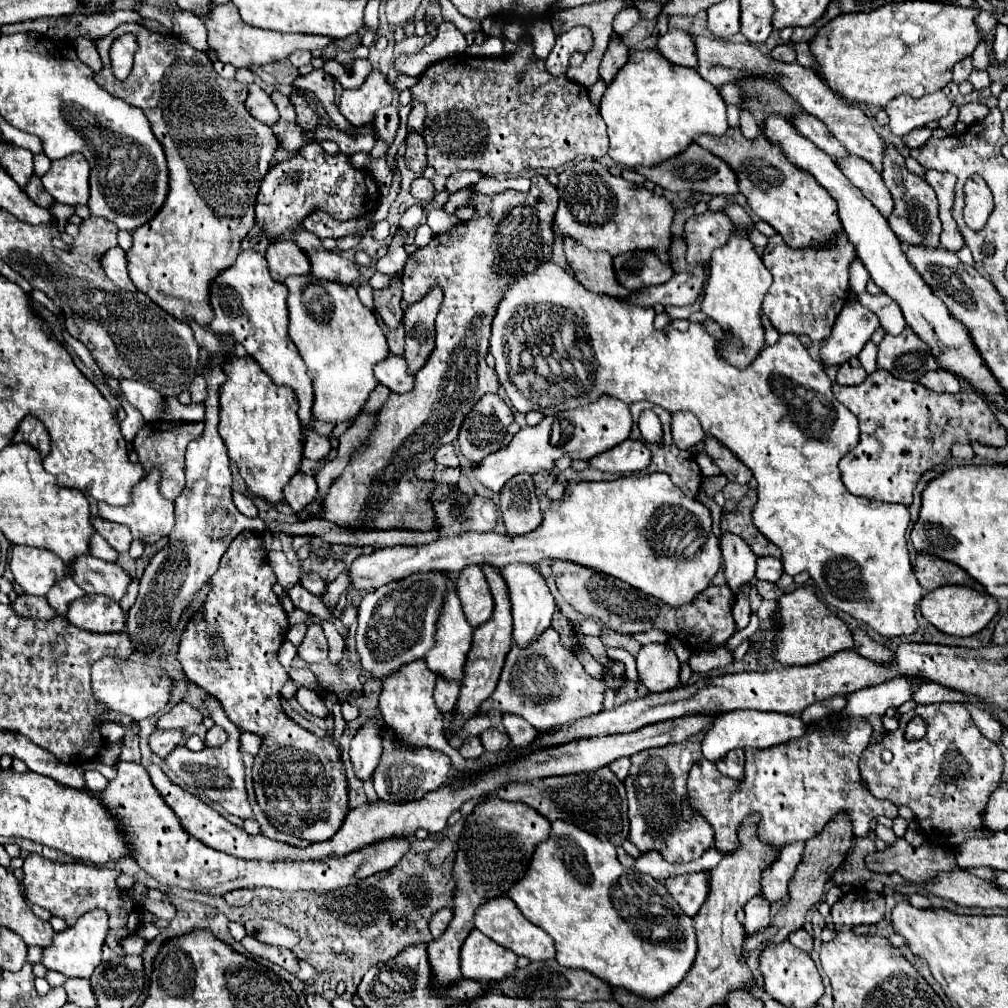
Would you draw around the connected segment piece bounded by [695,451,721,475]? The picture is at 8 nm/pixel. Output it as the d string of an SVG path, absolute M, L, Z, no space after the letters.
M703 451L695 457L695 460L703 475L721 475L720 469L710 457Z

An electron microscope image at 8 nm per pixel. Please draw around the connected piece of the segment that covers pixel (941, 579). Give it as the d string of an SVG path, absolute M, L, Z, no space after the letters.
M918 554L916 556L914 572L916 572L918 582L926 590L936 590L940 586L956 584L956 586L968 586L968 588L974 588L974 590L984 592L984 586L980 586L980 582L972 580L962 568L958 568L952 562L946 562L946 560L928 556L928 554Z

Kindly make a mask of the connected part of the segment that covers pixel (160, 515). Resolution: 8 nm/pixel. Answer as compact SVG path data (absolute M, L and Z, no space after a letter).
M152 468L146 474L146 478L132 492L132 506L116 508L116 506L108 506L104 502L98 502L98 516L104 518L104 520L110 520L110 522L118 522L118 524L128 526L134 538L144 540L148 544L156 542L156 540L160 540L164 536L168 536L170 530L172 530L172 526L174 526L174 504L162 498L162 494L158 489L160 475L160 471L157 468Z

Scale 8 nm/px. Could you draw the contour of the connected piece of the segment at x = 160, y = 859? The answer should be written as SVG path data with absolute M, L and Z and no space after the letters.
M118 760L116 768L118 776L108 782L106 790L100 792L102 800L110 808L110 812L122 820L122 830L130 838L134 860L140 864L142 870L146 870L152 878L166 886L178 886L210 896L224 896L238 888L256 886L270 886L286 892L312 890L324 894L328 890L344 888L352 882L368 878L376 872L390 870L410 848L410 842L406 838L390 838L378 842L376 846L368 846L358 852L320 862L246 862L212 850L200 840L188 836L188 832L180 826L174 810L164 802L164 798L160 798L160 792L152 786L148 772L140 764Z

